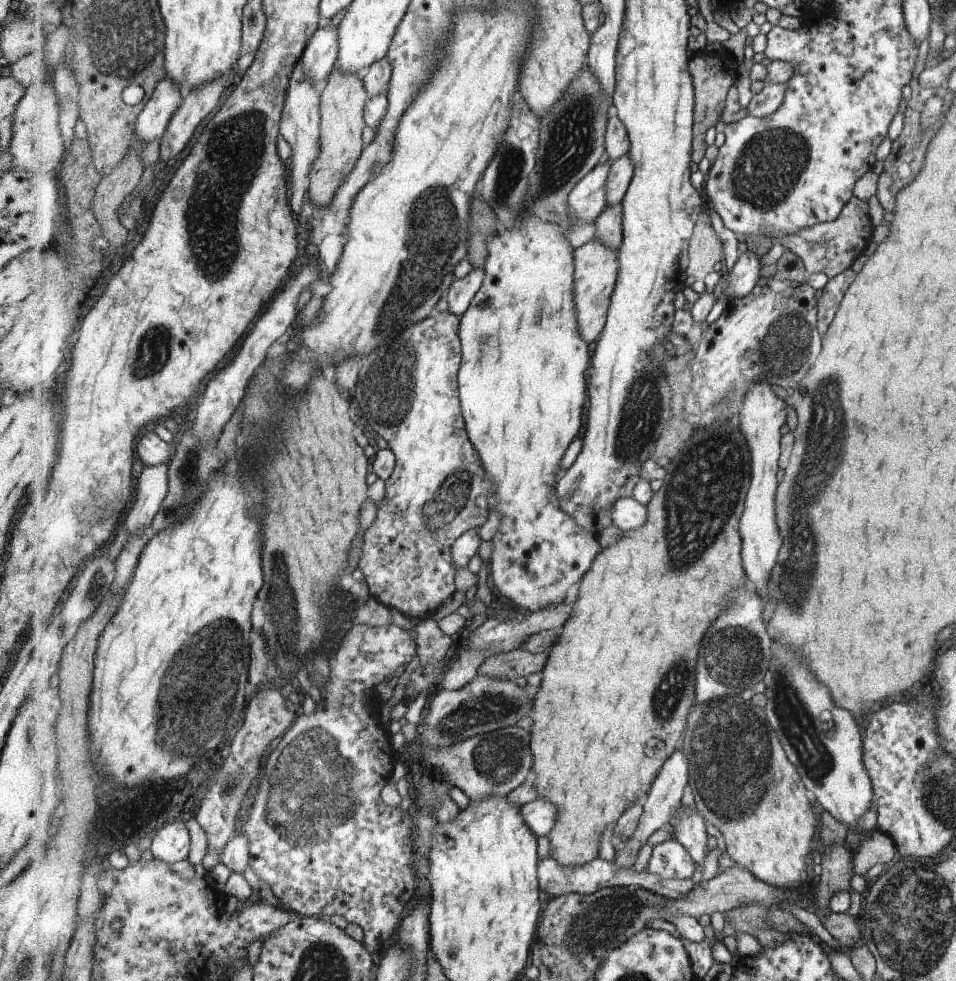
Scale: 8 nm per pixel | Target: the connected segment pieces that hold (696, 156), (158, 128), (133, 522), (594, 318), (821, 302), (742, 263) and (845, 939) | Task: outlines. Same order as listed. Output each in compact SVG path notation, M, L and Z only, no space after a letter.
M733 42L729 48L720 43L721 48L715 54L707 54L703 51L692 55L689 63L689 70L693 76L694 88L696 92L696 110L694 118L694 143L692 152L692 162L699 164L705 158L705 150L707 150L707 142L705 142L705 134L711 126L717 126L719 121L723 120L723 114L726 107L728 92L733 84L736 84L737 67L742 63L742 52Z
M171 78L161 81L137 119L135 134L138 141L150 147L157 142L157 138L162 138L184 97L179 84L175 84Z
M163 462L143 468L137 480L137 494L133 499L135 506L127 518L128 534L143 531L145 526L152 526L168 494L169 465L170 462Z
M594 238L576 249L574 256L575 306L577 306L579 330L581 330L581 338L585 338L587 344L593 344L600 339L608 321L609 307L619 280L620 250L613 250L605 246L601 240Z
M846 270L839 276L829 279L827 286L822 289L822 297L818 300L818 326L822 335L829 330L831 323L835 320L840 304L851 288L851 284L855 282L857 274L858 272L853 270Z
M754 248L739 254L732 271L726 276L727 284L725 286L728 301L735 300L735 298L745 298L757 288L762 276L760 259Z
M831 912L820 917L820 922L830 935L838 940L842 950L847 951L859 944L861 930L855 916Z

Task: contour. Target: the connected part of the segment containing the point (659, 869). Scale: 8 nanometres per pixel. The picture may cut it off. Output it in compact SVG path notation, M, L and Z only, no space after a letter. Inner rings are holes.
M672 837L653 847L645 870L659 878L671 880L687 879L695 869L697 865L692 855L681 842Z

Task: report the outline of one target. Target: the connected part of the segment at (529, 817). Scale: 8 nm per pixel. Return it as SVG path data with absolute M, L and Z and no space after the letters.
M540 796L523 807L523 818L525 818L525 822L529 824L529 828L538 837L548 837L553 828L557 826L559 812L553 802L549 802L549 800L545 800Z

